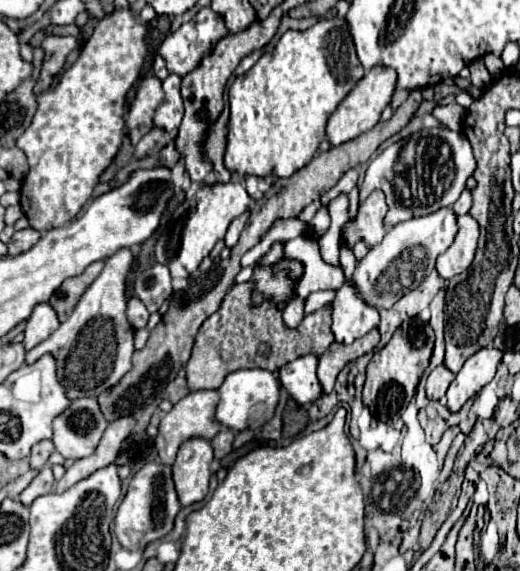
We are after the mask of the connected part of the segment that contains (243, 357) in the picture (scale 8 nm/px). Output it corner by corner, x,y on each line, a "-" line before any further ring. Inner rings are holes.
250,282
236,284
226,294
220,310
212,314
198,330
192,356
184,366
188,388
192,392
216,390
230,372
240,368
266,368
276,372
298,356
320,356
334,342
334,334
330,330
330,310
332,306
328,304
314,314
304,316
300,326
288,328
284,324
282,310
272,300
266,300
266,304
250,304

